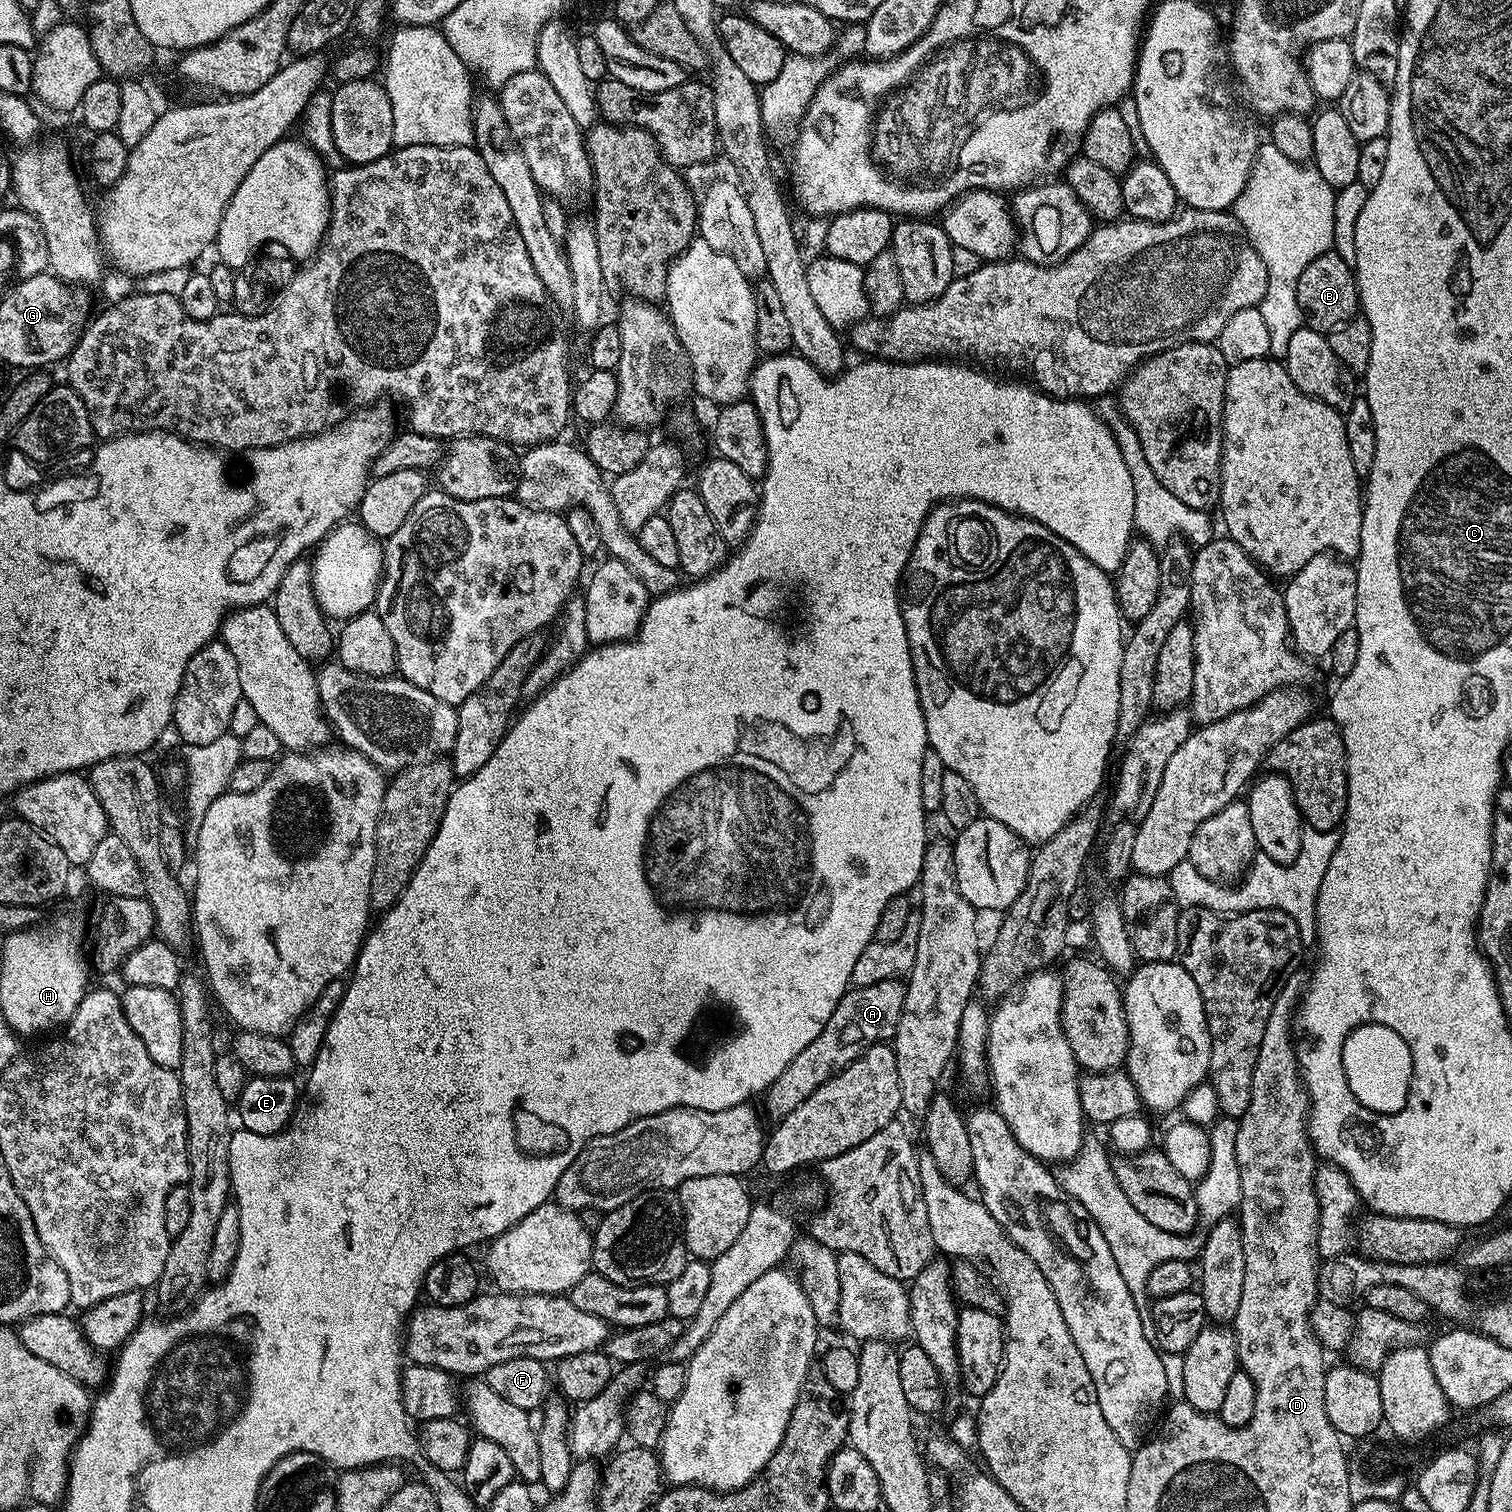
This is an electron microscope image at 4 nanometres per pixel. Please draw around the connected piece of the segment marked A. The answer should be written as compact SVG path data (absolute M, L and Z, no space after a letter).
M899 979L883 980L878 984L866 987L853 987L845 992L835 1007L834 1013L822 1028L822 1034L778 1074L778 1078L771 1084L767 1092L763 1093L763 1111L768 1111L767 1119L778 1122L790 1114L790 1110L798 1110L818 1086L822 1086L830 1078L834 1078L846 1066L863 1054L868 1048L875 1044L891 1041L895 1037L897 1024L901 1018L902 1006L905 1004L906 986Z

